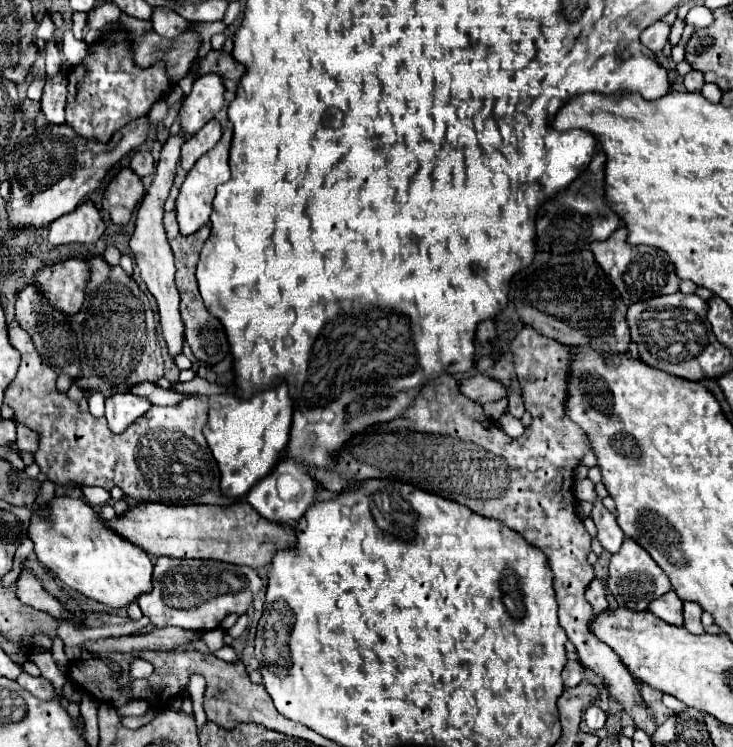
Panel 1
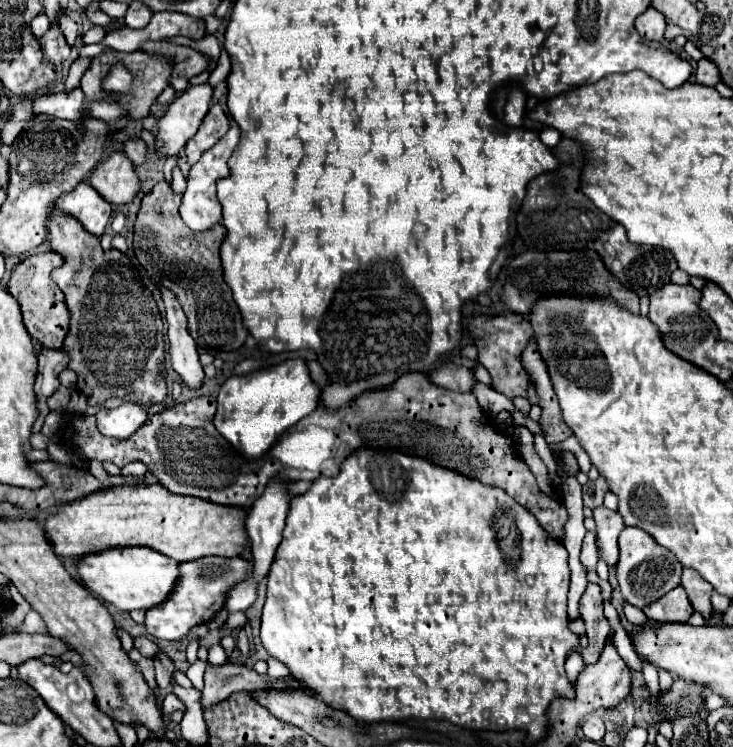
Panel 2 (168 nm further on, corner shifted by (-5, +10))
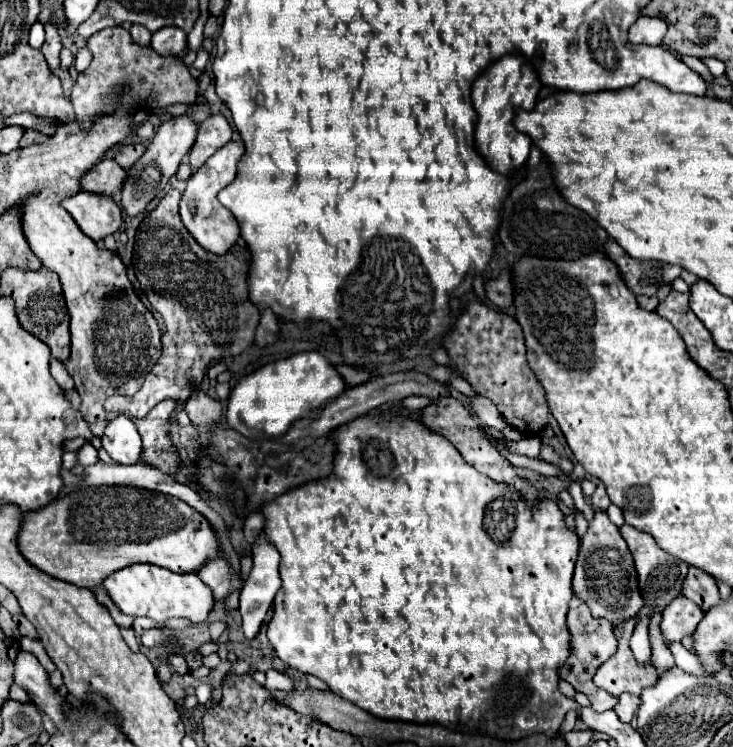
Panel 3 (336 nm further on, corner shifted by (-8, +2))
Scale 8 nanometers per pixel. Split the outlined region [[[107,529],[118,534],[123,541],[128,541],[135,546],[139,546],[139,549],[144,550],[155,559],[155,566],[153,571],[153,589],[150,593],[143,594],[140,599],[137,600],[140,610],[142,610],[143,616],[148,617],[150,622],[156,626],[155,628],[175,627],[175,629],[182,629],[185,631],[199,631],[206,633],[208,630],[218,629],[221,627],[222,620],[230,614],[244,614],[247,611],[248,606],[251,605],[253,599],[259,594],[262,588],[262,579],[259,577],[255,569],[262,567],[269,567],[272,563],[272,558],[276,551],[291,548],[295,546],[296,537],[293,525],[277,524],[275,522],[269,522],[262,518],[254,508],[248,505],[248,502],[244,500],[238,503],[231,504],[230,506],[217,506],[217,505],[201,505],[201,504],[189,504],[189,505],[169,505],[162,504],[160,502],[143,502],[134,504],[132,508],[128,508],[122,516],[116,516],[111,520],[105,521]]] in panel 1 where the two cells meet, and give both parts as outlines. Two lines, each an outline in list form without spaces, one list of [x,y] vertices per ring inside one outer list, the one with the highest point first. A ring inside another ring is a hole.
[[[244,500],[230,506],[169,505],[143,502],[128,508],[122,516],[105,521],[107,529],[144,550],[154,559],[203,559],[259,569],[269,567],[276,551],[295,546],[293,525],[277,524],[262,518]]]
[[[161,557],[155,559],[153,571],[153,589],[150,593],[143,594],[137,600],[143,616],[148,617],[155,628],[175,627],[185,631],[199,631],[206,633],[208,630],[221,627],[222,620],[230,614],[244,614],[253,599],[262,588],[262,579],[256,570],[249,566],[238,566],[203,559],[174,559]]]

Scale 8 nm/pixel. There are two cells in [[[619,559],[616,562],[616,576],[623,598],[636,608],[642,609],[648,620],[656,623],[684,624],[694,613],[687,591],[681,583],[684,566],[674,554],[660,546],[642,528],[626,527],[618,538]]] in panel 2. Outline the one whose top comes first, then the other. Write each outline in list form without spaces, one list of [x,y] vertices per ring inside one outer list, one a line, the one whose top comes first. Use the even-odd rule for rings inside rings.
[[[626,527],[618,538],[619,559],[616,562],[616,576],[623,598],[636,608],[643,609],[646,604],[662,599],[667,592],[680,586],[682,569],[674,554],[660,546],[642,528]]]
[[[680,585],[667,592],[662,599],[646,604],[642,612],[648,620],[656,623],[684,624],[694,613],[694,608],[688,600],[687,591]]]

